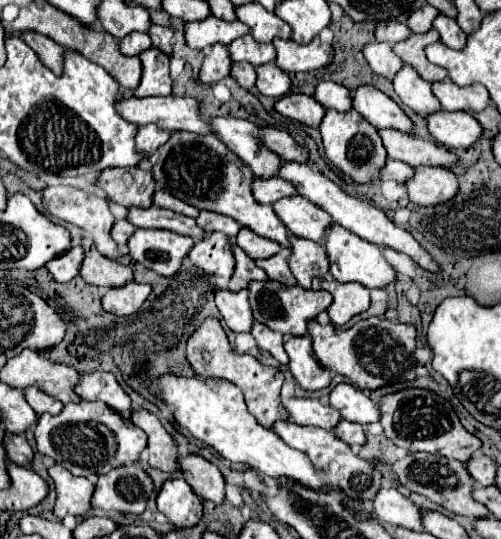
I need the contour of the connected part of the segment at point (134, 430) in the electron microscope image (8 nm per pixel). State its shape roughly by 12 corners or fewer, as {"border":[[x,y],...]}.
{"border":[[101,401],[35,425],[39,453],[73,475],[137,461],[143,429]]}

